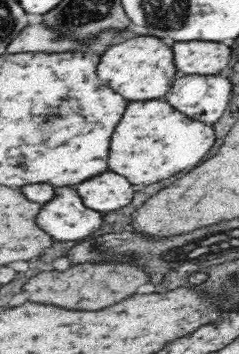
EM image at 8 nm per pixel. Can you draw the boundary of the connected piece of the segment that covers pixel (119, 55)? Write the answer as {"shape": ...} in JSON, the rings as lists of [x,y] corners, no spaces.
{"shape":[[[137,35],[112,45],[105,51],[104,55],[100,56],[97,74],[110,89],[126,98],[128,102],[164,99],[176,75],[173,51],[170,47],[160,44],[155,37]]]}

